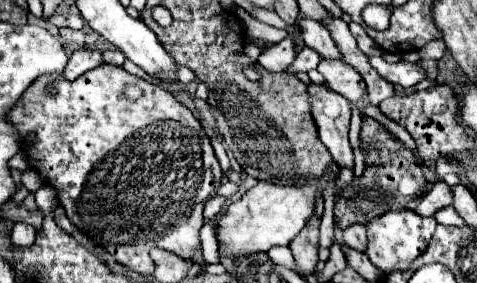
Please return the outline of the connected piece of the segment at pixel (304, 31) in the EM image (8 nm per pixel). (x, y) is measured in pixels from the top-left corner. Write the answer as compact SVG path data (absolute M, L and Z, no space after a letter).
M300 18L298 26L300 26L300 34L302 34L306 46L314 48L322 58L342 58L330 32L320 22L310 20L310 18Z

